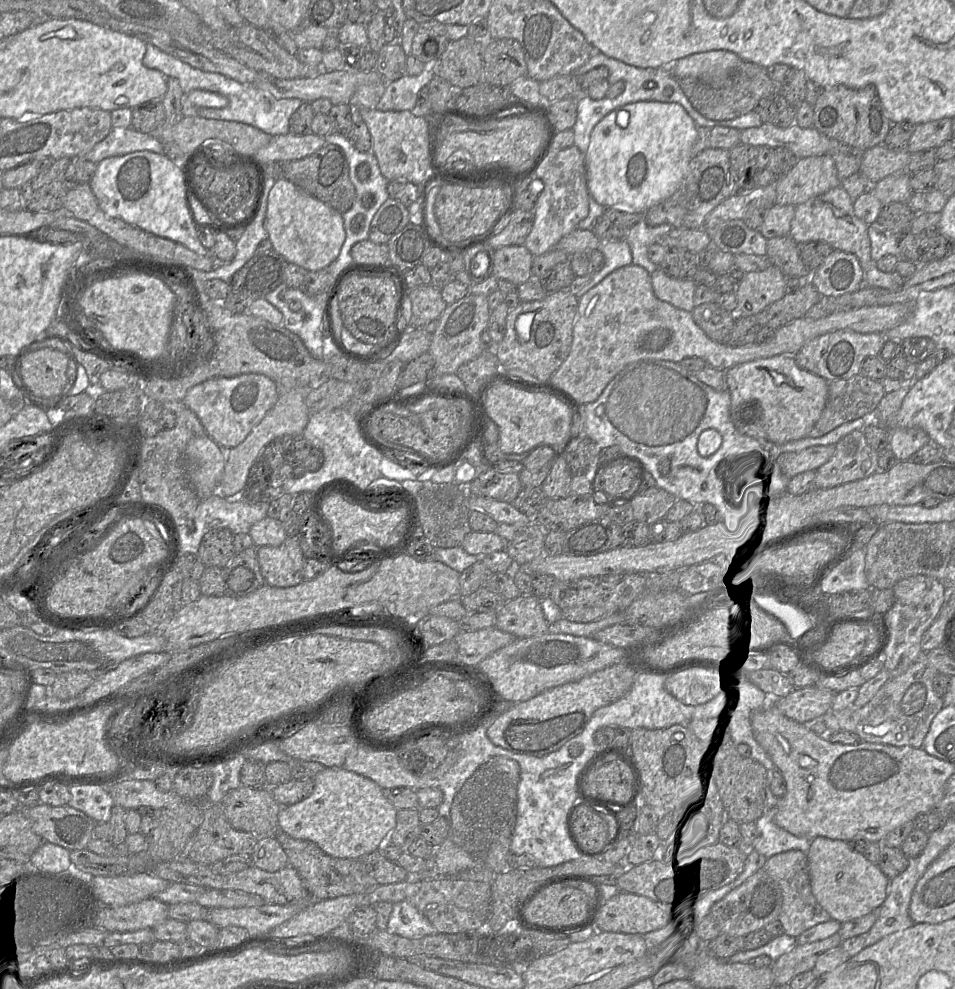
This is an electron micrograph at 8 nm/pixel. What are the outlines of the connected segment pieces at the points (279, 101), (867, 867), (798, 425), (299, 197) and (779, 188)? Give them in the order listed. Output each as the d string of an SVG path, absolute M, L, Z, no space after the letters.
M151 43L146 45L143 64L163 74L179 80L185 95L194 90L203 90L221 94L228 98L229 104L224 108L200 108L194 113L205 119L240 122L253 126L270 136L289 133L289 120L303 101L297 98L276 98L270 92L257 88L253 84L243 84L223 74L206 72L190 66L182 60L160 50Z
M815 839L806 857L812 893L833 920L843 924L878 911L884 903L890 879L878 865L853 852L847 842Z
M793 355L756 359L724 372L730 394L730 417L736 430L762 446L777 447L804 439L819 419L828 396L828 381L802 369Z
M283 177L275 181L269 192L264 227L272 249L288 263L308 271L326 269L338 257L346 238L339 212Z
M829 155L798 159L795 166L775 181L776 205L799 205L841 185Z

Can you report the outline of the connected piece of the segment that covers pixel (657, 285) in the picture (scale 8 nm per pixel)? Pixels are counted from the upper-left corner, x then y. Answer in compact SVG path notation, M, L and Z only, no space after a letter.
M657 269L651 273L651 283L658 299L689 312L695 308L693 300L696 285L692 279L671 278Z

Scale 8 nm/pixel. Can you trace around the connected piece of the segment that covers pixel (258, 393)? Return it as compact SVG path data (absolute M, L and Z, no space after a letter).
M249 373L199 383L188 390L183 403L197 415L206 434L224 450L230 450L245 440L277 400L278 387L272 379L263 374Z

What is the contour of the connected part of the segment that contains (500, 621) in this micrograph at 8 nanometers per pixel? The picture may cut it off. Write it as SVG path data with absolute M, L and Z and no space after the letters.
M533 595L519 596L504 604L496 613L495 628L515 638L541 636L548 632L540 600Z

